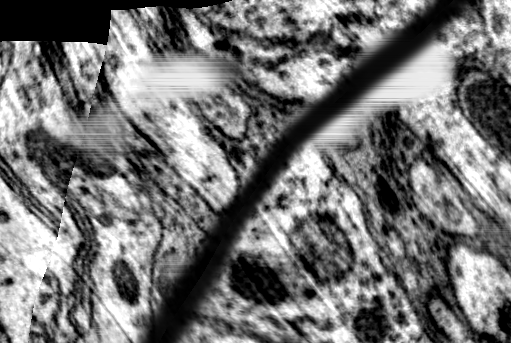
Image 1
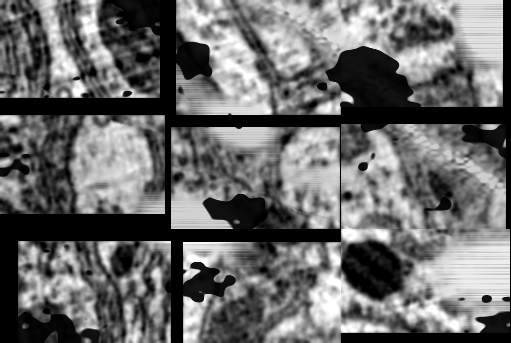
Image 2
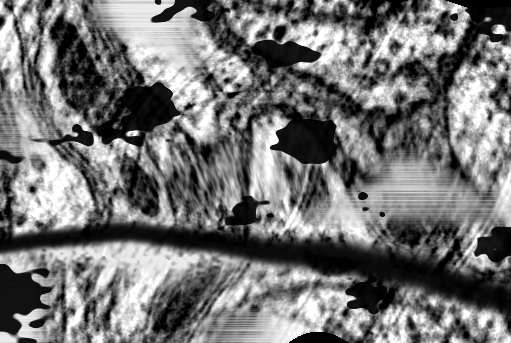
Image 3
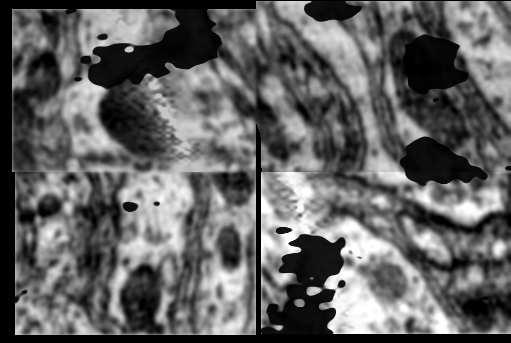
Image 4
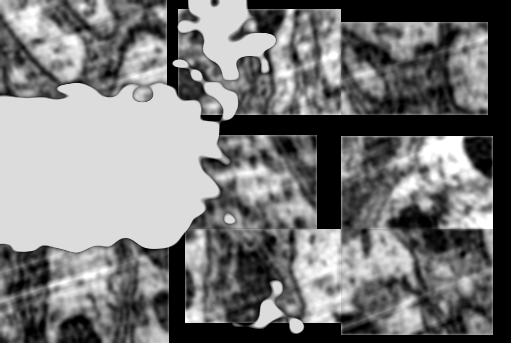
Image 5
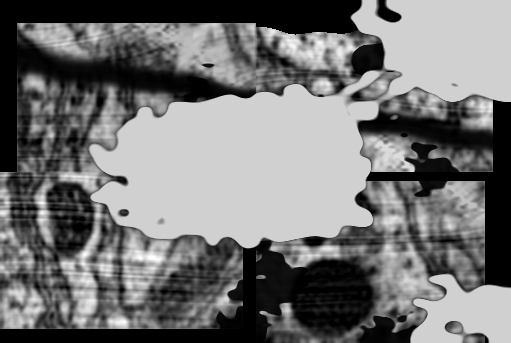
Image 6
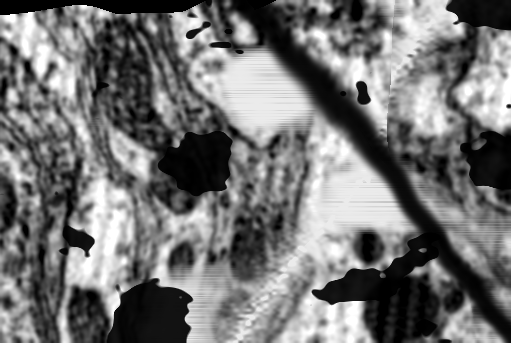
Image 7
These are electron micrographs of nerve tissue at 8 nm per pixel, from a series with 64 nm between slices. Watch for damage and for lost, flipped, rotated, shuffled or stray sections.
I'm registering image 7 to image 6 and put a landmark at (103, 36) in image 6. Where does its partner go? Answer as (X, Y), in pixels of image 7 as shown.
(80, 43)

